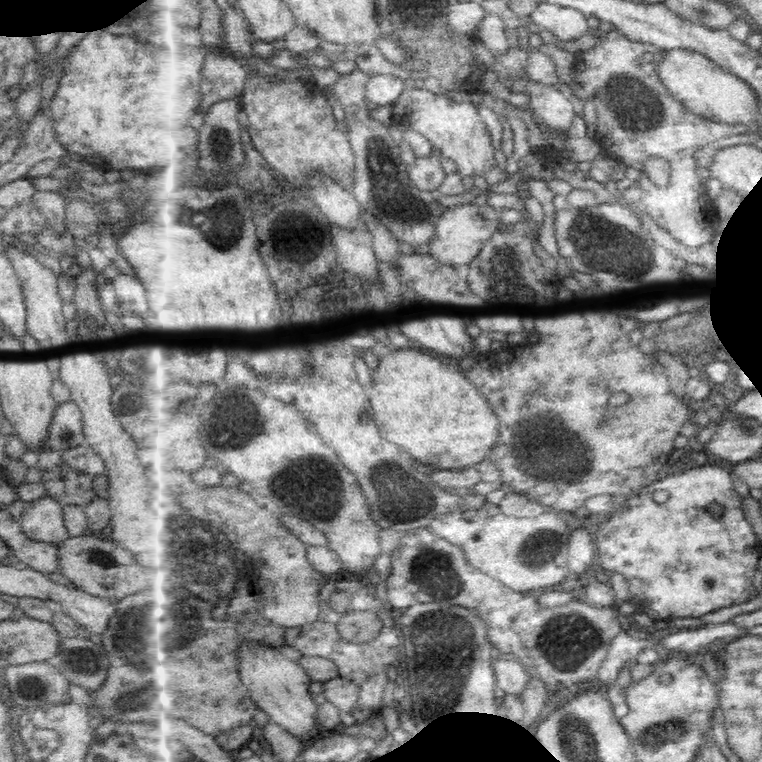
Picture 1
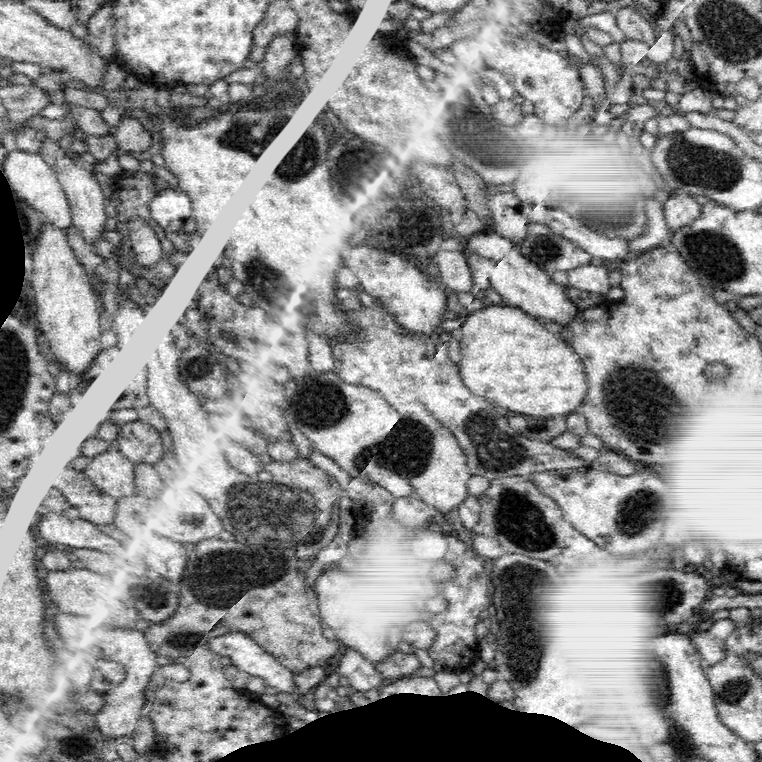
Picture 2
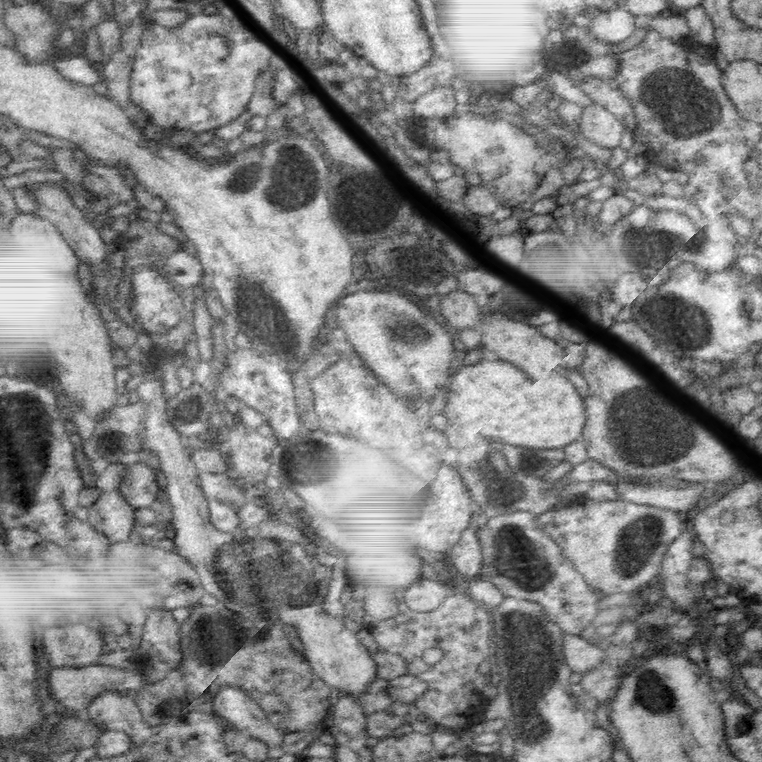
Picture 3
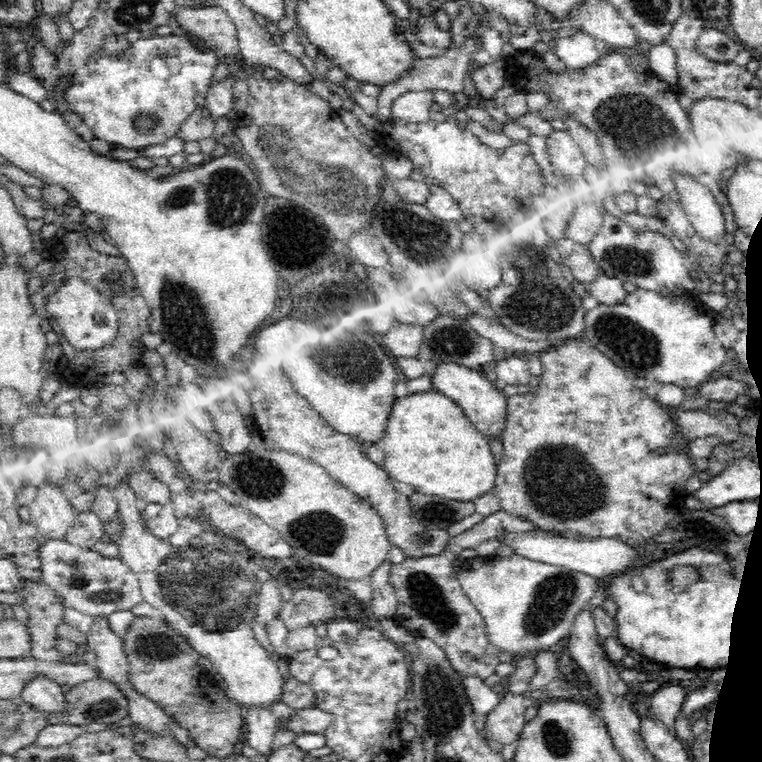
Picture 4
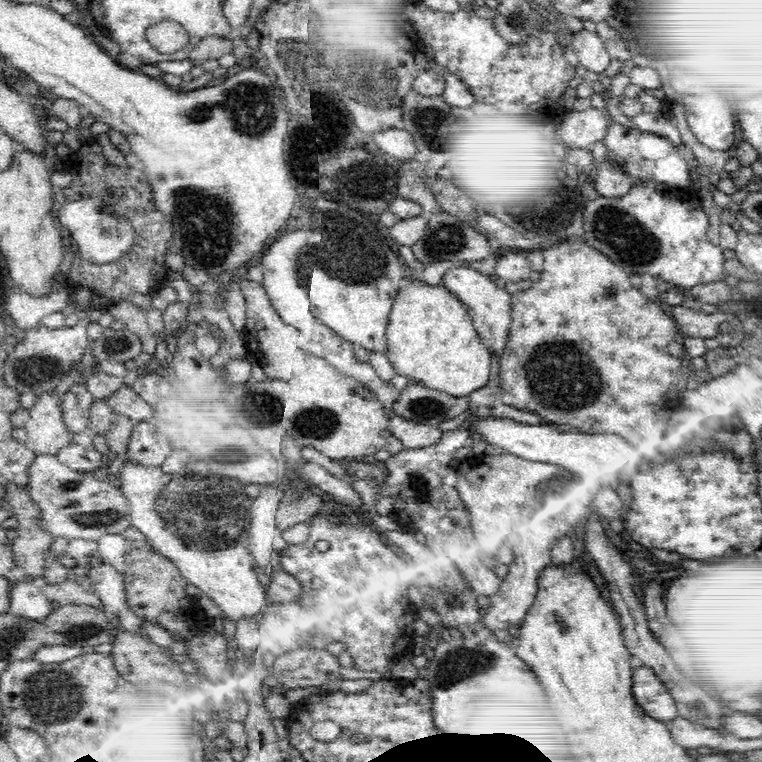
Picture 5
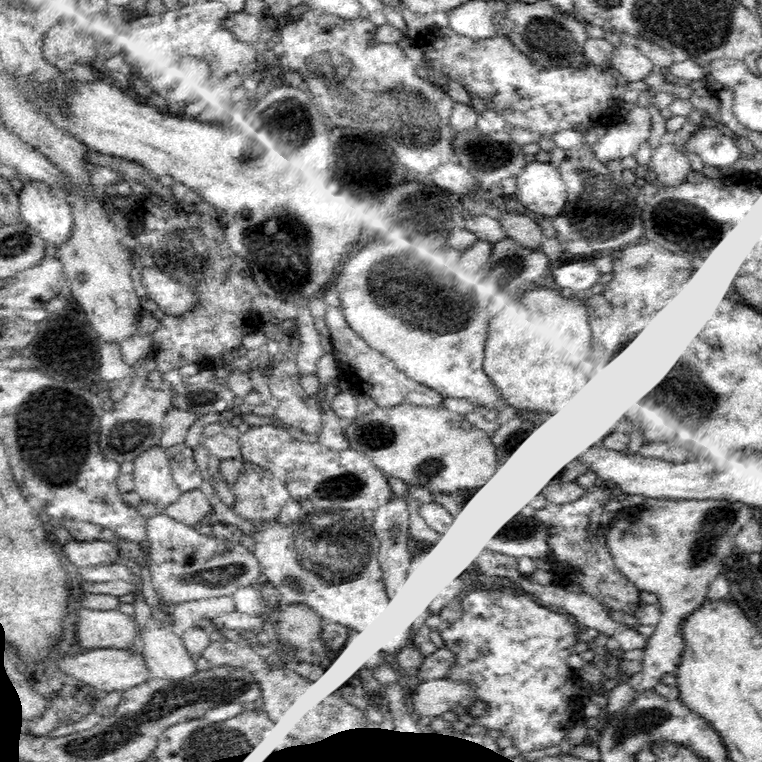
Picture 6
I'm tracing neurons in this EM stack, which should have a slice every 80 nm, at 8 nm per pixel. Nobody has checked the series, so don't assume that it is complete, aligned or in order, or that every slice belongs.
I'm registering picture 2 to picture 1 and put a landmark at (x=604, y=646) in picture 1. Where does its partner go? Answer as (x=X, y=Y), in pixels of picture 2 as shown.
(x=693, y=603)

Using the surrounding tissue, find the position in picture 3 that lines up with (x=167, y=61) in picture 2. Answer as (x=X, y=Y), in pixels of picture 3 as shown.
(x=176, y=115)

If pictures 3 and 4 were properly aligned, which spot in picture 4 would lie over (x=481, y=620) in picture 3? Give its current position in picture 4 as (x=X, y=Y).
(x=395, y=660)

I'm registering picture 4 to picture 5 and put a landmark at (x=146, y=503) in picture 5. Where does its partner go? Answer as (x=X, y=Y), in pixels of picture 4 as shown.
(x=153, y=579)

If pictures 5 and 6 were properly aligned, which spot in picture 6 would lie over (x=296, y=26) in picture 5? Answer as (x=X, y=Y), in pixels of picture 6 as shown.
(x=319, y=41)

